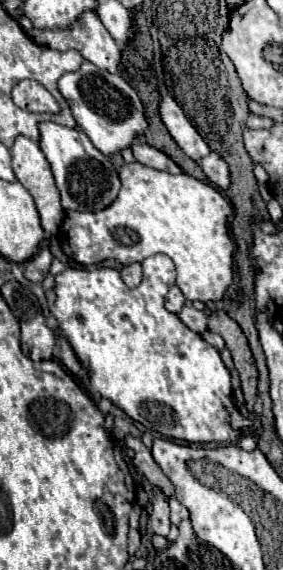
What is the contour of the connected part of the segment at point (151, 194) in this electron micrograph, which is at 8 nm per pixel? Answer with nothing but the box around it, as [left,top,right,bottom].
[60,163,234,301]

